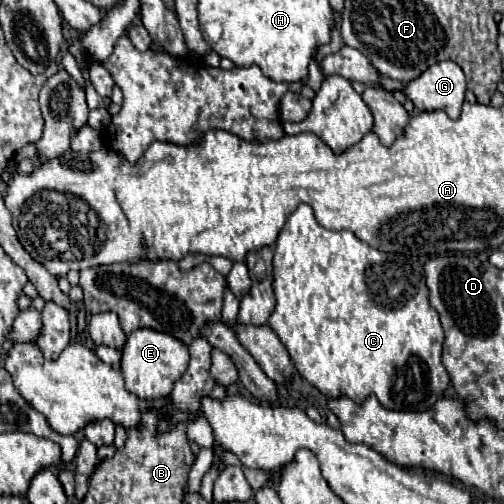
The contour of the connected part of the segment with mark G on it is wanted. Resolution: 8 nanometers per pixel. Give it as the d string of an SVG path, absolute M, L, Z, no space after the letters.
M445 60L431 66L417 80L407 82L405 96L413 100L415 108L421 112L443 110L449 118L457 120L465 100L465 90L467 84L463 70L455 62Z

